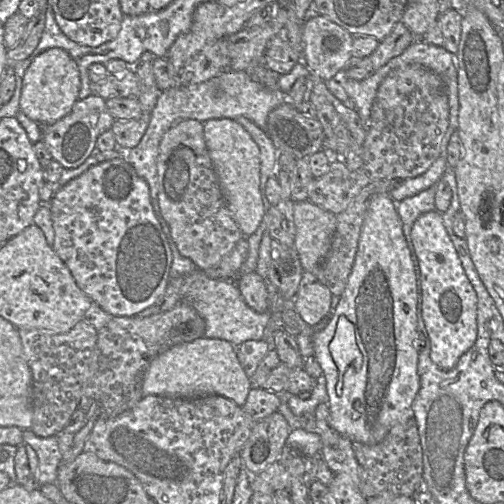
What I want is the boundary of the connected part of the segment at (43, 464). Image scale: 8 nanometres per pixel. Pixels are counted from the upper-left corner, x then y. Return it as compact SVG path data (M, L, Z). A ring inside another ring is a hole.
M23 430L23 441L30 445L38 456L38 483L40 486L56 483L57 471L62 462L57 438L39 437L31 430Z

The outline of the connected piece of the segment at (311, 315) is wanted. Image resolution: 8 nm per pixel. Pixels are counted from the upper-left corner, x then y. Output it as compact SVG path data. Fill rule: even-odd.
M308 281L299 287L294 309L309 326L321 322L330 312L332 293L318 281Z

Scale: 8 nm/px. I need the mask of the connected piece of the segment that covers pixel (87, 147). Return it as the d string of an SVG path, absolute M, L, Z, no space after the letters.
M92 94L82 100L78 99L69 114L53 125L46 126L42 141L54 160L65 169L74 169L83 164L90 156L96 147L98 137L105 131L109 131L115 120L108 111L105 100Z

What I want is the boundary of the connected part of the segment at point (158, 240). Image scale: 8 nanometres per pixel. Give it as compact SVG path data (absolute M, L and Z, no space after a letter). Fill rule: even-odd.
M123 154L121 157L94 165L80 176L70 180L64 186L56 187L56 191L47 205L51 212L55 232L52 248L68 267L78 287L90 297L93 302L97 303L106 313L114 317L134 317L143 310L156 304L158 299L165 292L170 279L172 251L153 210L149 186L143 178L137 175L132 165L127 161L126 155Z

